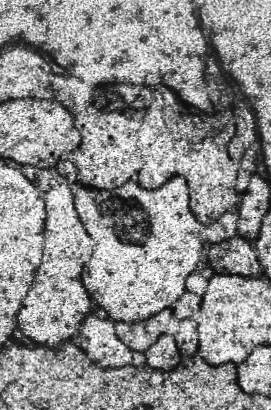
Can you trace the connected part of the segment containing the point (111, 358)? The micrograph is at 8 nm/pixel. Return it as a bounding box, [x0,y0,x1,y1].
[80,316,146,368]

